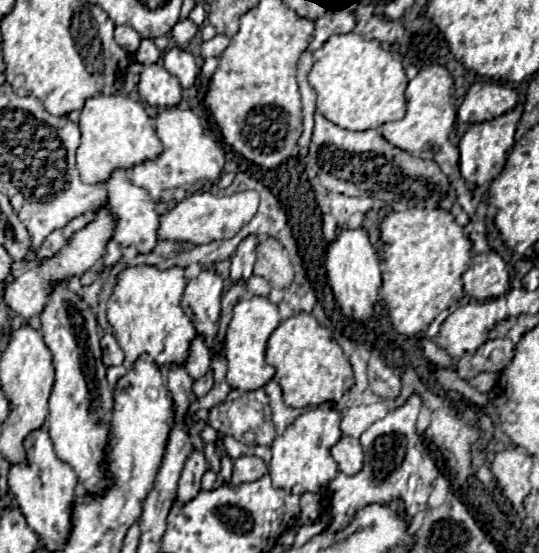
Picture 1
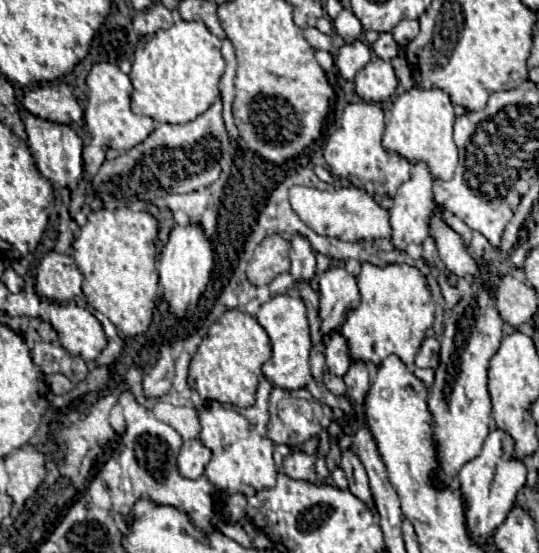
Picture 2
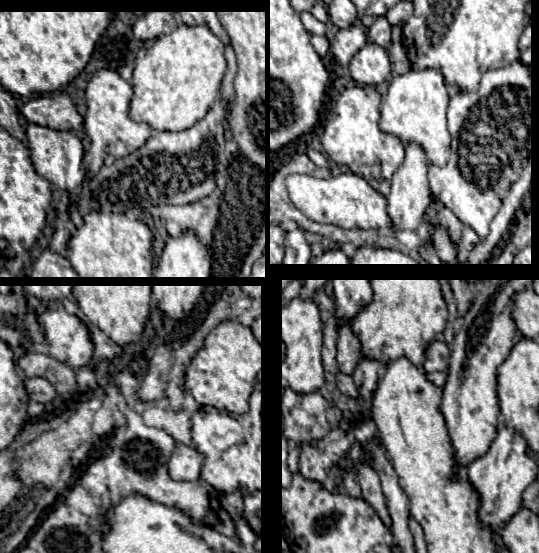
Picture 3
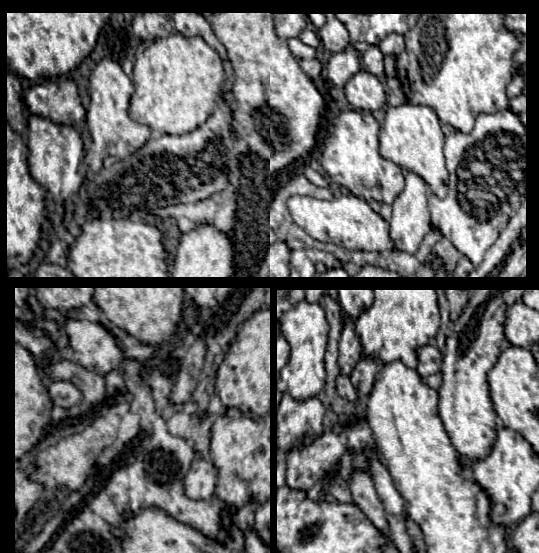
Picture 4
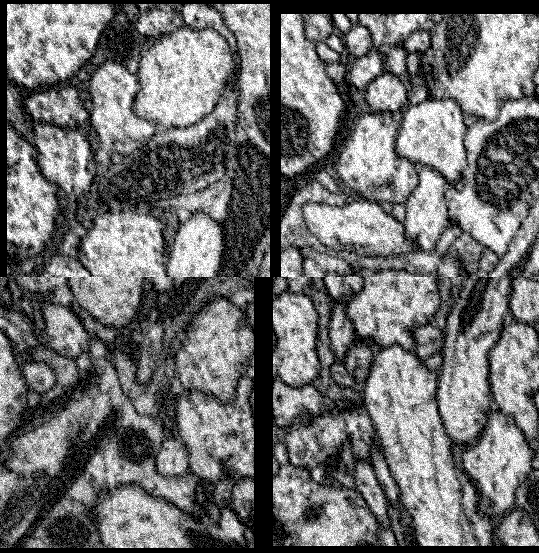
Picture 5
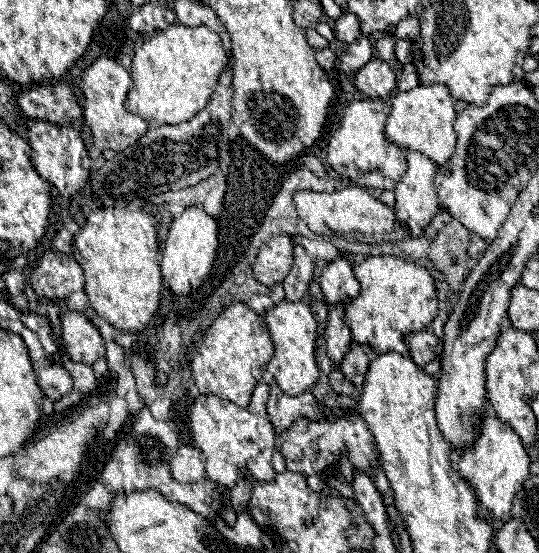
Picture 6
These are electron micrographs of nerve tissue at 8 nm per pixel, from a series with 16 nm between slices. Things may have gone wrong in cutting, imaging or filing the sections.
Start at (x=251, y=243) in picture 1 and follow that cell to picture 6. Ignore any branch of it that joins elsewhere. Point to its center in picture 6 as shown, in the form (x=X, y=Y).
(x=296, y=286)

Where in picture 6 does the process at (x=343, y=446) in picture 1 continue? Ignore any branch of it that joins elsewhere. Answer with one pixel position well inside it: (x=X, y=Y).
(x=188, y=467)

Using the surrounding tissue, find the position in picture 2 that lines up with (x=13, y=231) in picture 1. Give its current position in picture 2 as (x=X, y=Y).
(x=519, y=232)

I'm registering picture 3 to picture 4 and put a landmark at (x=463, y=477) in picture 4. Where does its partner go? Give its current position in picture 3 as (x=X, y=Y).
(x=458, y=475)

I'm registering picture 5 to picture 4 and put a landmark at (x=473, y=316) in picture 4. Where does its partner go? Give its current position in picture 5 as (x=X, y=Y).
(x=475, y=290)

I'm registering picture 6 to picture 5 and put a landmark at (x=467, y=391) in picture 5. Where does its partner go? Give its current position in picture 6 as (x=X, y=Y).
(x=464, y=398)

